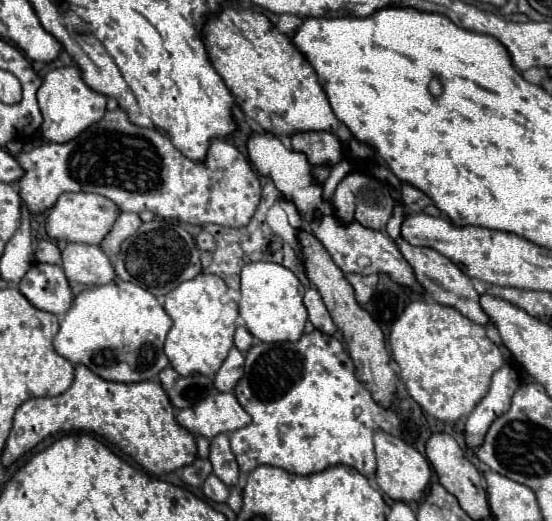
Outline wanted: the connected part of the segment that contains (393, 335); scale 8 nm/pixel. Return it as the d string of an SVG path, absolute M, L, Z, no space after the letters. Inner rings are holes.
M435 300L411 302L392 324L388 344L411 398L441 422L469 416L487 394L493 372L507 362L499 346L487 338L485 326Z

